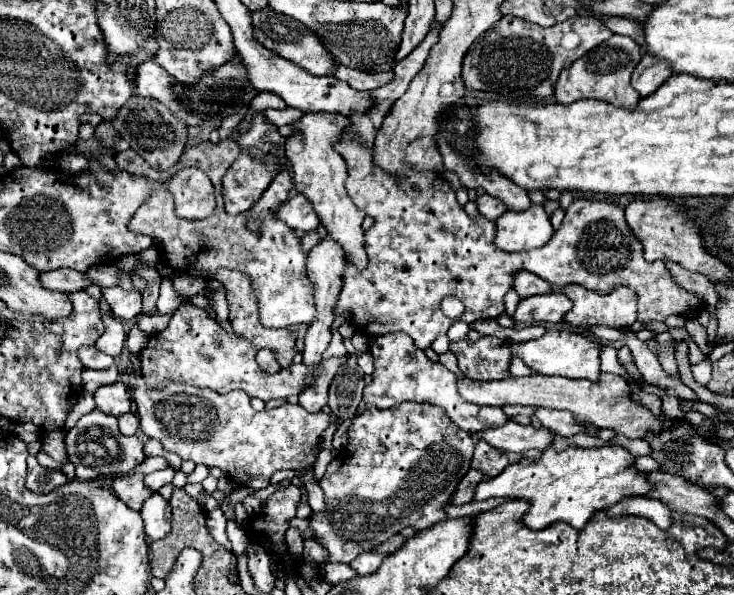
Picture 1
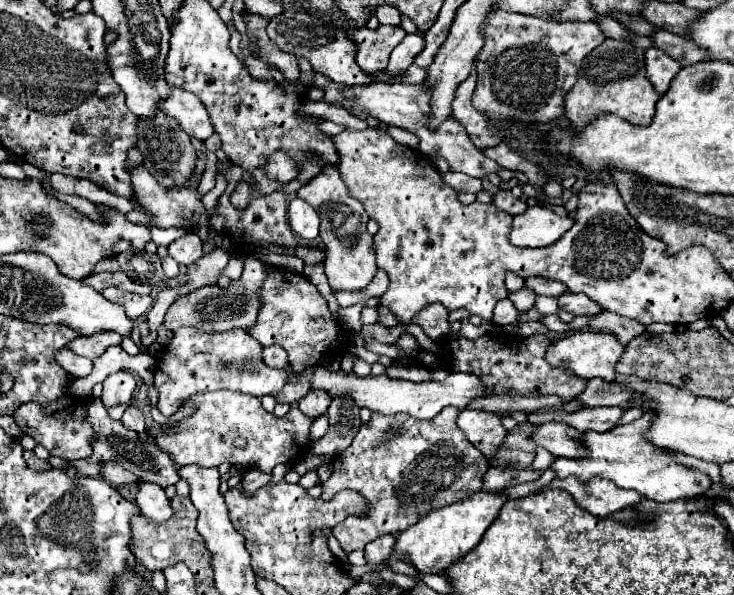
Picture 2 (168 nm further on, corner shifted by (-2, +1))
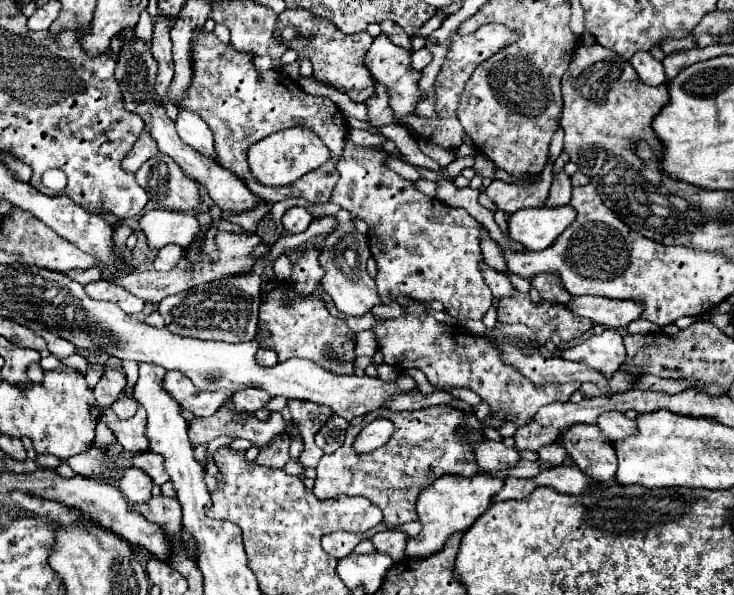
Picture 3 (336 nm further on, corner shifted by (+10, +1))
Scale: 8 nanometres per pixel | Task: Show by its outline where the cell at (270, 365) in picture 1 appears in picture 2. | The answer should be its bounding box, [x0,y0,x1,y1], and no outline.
[264,345,288,369]

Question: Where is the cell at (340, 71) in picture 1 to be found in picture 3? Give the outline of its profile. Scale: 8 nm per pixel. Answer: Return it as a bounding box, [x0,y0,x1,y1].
[412,47,432,71]

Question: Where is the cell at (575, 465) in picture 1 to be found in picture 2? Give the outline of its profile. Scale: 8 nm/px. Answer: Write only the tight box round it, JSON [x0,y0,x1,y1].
[550,413,712,501]

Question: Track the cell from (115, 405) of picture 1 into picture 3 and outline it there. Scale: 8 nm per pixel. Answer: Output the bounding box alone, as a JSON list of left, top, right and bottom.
[94,369,126,407]

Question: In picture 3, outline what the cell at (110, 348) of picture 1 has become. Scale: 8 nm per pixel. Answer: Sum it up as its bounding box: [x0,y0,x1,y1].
[101,407,148,453]

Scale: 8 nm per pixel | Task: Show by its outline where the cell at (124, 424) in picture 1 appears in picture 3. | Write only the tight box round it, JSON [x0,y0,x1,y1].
[112,397,138,419]

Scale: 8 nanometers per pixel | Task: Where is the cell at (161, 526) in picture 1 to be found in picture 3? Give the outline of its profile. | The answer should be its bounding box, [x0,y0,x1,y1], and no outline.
[120,467,154,503]

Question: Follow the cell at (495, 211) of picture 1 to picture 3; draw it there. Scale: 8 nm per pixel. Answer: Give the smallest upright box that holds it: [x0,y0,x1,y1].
[486,161,554,213]

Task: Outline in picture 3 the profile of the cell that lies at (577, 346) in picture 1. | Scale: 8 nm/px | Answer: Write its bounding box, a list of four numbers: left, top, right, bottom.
[562,329,626,377]

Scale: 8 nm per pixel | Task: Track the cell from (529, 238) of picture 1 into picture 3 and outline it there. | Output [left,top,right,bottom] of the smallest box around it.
[510,207,576,251]

